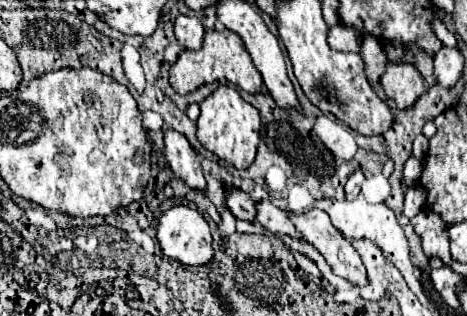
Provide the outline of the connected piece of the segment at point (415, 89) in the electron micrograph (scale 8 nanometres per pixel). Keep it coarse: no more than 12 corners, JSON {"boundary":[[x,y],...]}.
{"boundary":[[389,62],[381,78],[387,98],[399,110],[425,92],[419,70]]}

